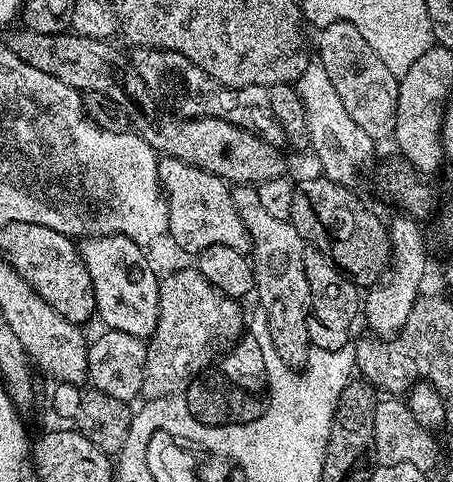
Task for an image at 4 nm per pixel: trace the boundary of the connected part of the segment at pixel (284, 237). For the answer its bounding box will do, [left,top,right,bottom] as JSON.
[231,184,311,366]

